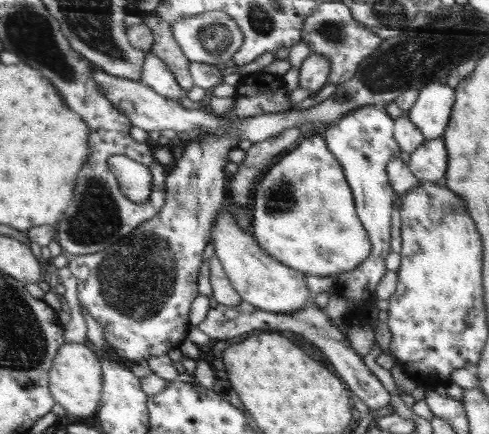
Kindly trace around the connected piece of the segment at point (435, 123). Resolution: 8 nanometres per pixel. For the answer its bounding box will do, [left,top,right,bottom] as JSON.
[409,82,457,140]

